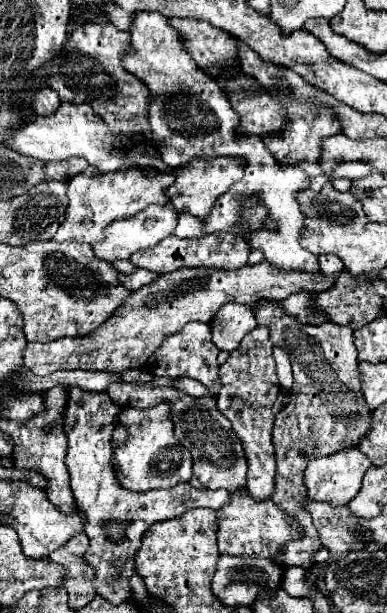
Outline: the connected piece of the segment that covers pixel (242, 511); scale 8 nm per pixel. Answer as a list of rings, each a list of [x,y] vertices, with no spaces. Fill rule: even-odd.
[[[245,487],[229,493],[229,503],[217,509],[217,523],[219,523],[217,531],[219,553],[241,555],[241,557],[265,557],[265,559],[277,559],[279,547],[291,539],[299,539],[299,527],[301,527],[271,499],[257,501],[249,495]]]

